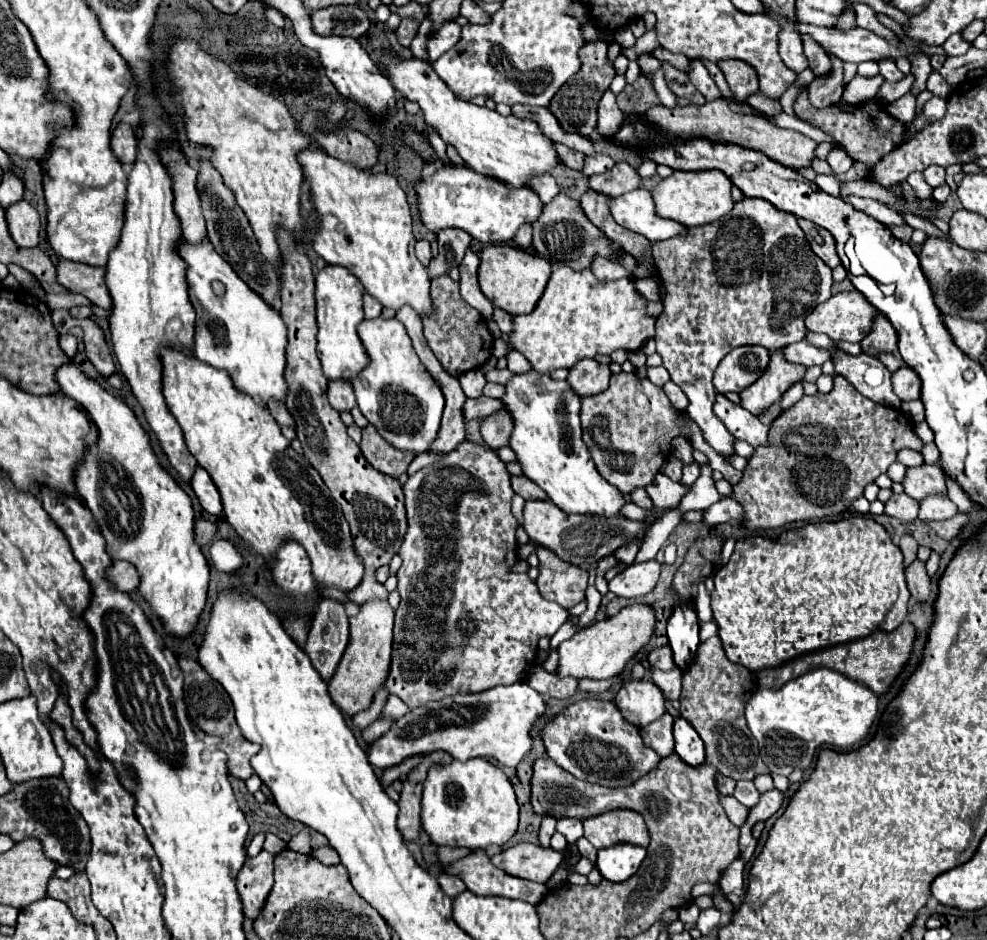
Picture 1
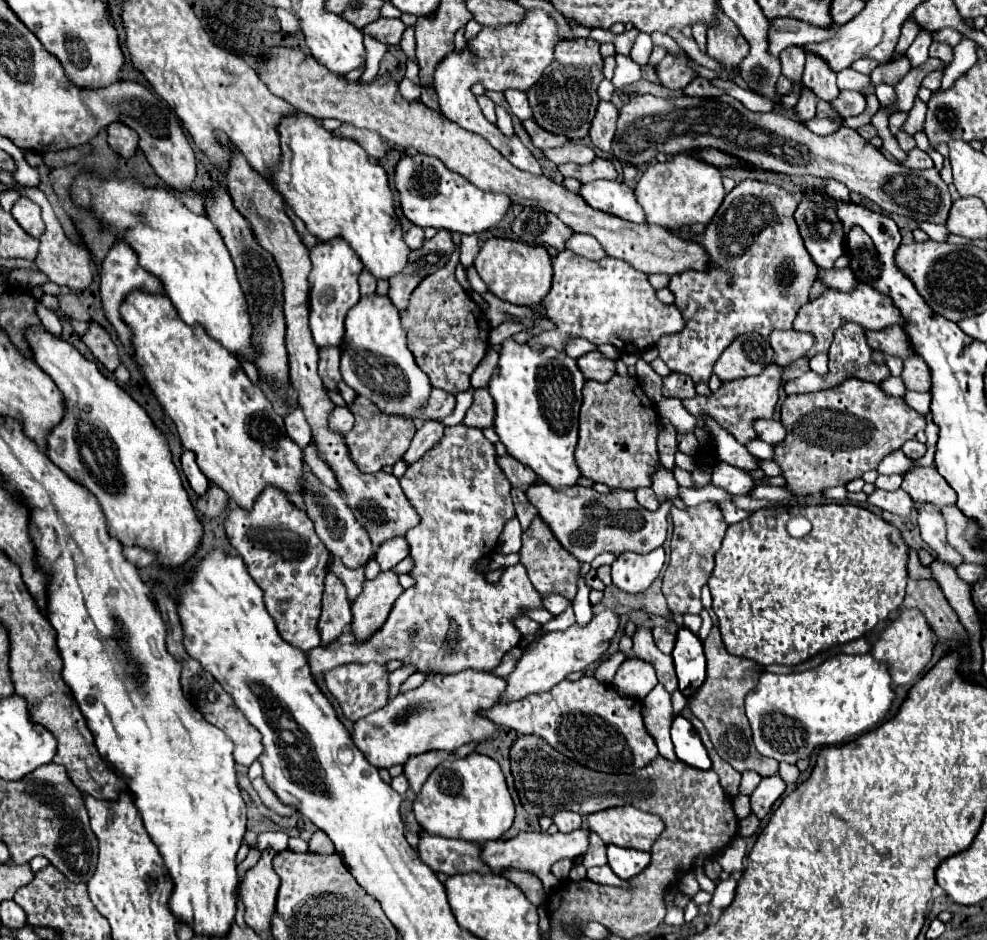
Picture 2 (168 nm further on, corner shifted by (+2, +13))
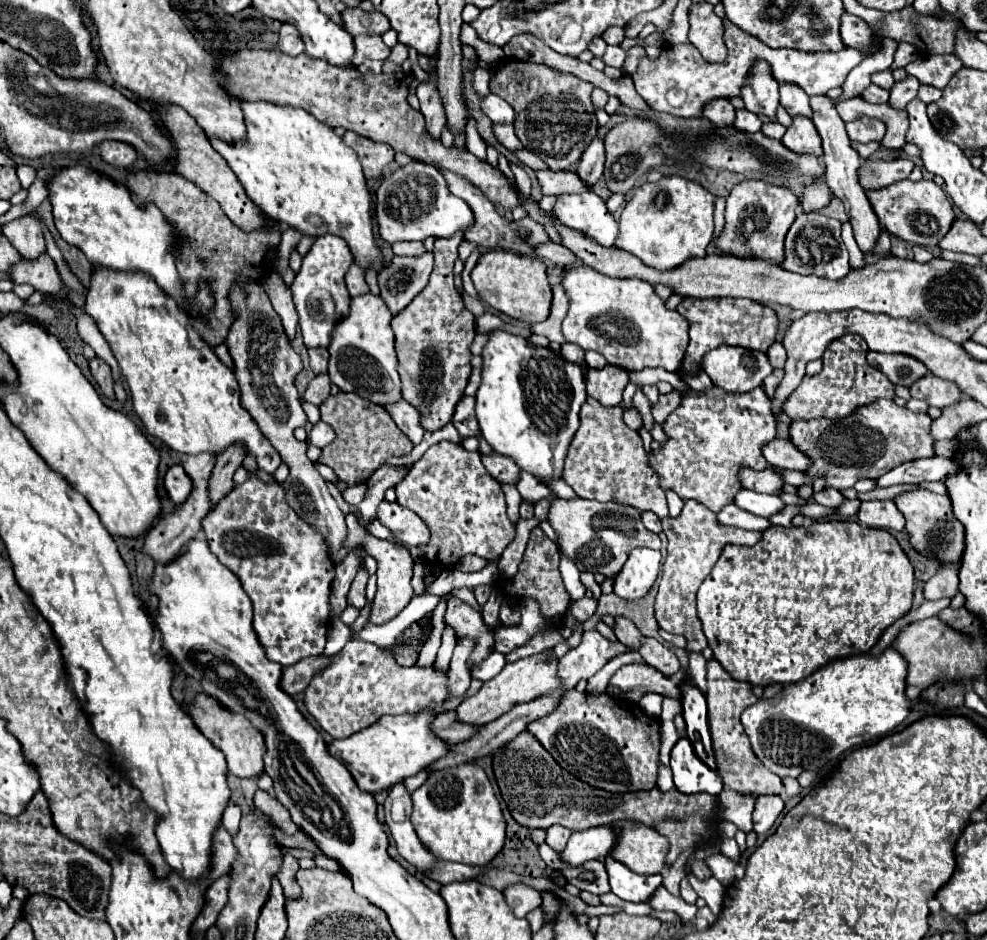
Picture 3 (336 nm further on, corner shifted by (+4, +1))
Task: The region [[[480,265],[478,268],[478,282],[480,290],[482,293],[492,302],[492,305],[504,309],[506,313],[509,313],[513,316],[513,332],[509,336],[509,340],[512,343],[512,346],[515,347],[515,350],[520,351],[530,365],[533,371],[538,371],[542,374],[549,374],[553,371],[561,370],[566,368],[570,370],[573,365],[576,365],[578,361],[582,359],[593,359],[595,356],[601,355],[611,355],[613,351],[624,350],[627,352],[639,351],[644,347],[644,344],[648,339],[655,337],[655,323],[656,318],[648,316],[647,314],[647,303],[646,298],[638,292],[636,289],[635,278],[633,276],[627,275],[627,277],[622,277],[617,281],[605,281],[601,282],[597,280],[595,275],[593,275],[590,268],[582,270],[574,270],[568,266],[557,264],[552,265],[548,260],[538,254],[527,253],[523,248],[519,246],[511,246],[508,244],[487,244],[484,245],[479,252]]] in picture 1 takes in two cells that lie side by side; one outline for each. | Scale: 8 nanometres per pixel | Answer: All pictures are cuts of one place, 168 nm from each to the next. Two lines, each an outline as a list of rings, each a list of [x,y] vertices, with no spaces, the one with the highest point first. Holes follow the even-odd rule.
[[[487,244],[479,252],[478,282],[482,293],[492,305],[512,316],[534,311],[551,277],[552,264],[538,254],[527,253],[519,246]]]
[[[557,264],[552,265],[551,271],[551,277],[538,305],[531,313],[513,316],[514,328],[509,336],[512,346],[528,359],[533,371],[549,374],[563,368],[570,370],[578,361],[593,359],[599,354],[608,356],[620,349],[627,352],[639,351],[648,339],[655,337],[656,318],[648,316],[648,301],[636,289],[633,276],[601,282],[590,268],[574,270]]]

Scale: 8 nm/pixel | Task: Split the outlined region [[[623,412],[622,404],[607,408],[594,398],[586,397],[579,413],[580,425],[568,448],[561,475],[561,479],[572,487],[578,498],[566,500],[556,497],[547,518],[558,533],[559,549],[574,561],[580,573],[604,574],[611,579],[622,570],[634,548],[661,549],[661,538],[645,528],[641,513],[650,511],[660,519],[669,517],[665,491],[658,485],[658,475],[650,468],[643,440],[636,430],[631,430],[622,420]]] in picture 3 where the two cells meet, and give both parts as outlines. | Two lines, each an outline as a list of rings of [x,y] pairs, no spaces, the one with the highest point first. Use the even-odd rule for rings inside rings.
[[[586,397],[586,402],[582,404],[579,413],[580,425],[568,448],[561,479],[572,487],[579,498],[598,502],[618,502],[634,507],[641,513],[650,511],[660,519],[669,517],[665,491],[662,491],[658,485],[658,475],[650,468],[643,440],[636,430],[631,430],[622,420],[623,412],[622,404],[607,408],[594,398]]]
[[[556,497],[547,520],[558,533],[559,549],[574,561],[580,573],[604,574],[606,578],[614,579],[634,548],[661,549],[659,535],[650,533],[642,523],[640,510],[627,504]]]

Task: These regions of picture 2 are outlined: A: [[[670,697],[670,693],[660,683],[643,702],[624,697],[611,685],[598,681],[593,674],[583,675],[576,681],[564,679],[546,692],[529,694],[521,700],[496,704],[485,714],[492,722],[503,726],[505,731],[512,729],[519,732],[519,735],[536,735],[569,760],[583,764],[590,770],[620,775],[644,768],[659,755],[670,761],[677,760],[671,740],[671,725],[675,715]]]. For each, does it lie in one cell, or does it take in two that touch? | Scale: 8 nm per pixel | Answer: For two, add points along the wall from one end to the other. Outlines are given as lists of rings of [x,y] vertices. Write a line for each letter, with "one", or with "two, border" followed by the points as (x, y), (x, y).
A: two, border (642, 702), (641, 715), (643, 726), (655, 742), (659, 754)

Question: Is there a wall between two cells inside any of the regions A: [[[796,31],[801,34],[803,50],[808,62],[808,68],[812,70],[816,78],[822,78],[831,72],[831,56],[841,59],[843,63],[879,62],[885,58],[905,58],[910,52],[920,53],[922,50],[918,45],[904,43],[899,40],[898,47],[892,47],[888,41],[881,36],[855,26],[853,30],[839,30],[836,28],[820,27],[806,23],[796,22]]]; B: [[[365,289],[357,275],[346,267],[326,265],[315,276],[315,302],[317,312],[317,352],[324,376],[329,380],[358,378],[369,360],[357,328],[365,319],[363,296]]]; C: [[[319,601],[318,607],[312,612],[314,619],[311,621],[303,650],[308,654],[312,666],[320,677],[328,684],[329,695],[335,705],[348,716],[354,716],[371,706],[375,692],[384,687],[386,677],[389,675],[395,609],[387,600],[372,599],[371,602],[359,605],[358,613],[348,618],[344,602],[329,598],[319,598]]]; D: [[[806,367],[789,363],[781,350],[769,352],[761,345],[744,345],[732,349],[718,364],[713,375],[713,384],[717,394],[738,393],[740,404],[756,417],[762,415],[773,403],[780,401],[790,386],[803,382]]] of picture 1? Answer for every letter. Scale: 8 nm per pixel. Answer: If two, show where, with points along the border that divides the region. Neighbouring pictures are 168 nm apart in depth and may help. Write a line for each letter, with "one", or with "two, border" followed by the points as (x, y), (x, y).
A: two, border (802, 35), (806, 33), (830, 56)
B: one
C: two, border (349, 618), (347, 644), (328, 684)
D: two, border (772, 353), (763, 373), (738, 393)

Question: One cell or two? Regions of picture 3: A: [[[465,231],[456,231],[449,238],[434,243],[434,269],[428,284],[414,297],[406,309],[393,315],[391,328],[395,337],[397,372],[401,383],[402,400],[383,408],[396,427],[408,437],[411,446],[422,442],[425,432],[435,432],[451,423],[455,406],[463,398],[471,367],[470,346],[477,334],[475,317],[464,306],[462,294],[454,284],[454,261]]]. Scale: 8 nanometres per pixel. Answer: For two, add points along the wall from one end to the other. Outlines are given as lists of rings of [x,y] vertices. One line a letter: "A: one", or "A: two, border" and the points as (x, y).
A: two, border (402, 399), (405, 399), (418, 412), (418, 424), (425, 431)

